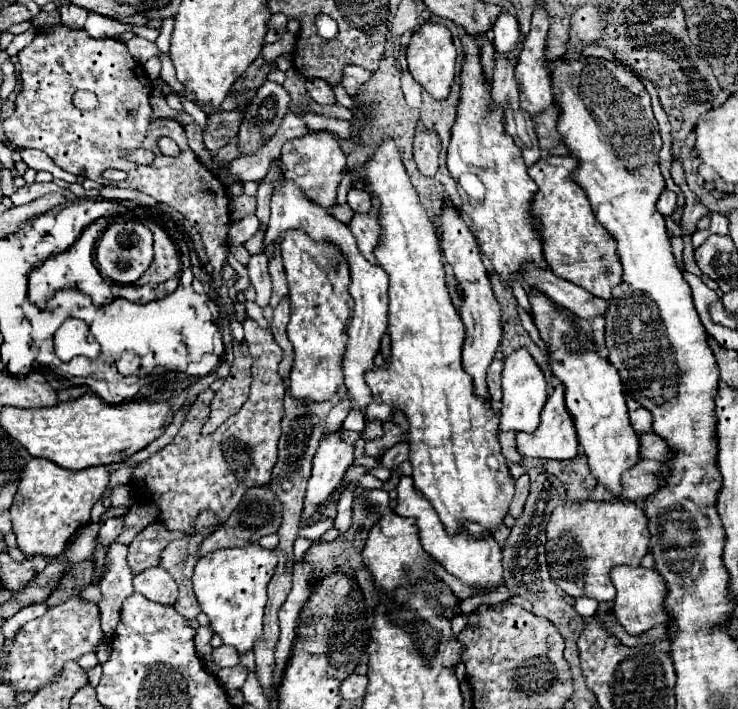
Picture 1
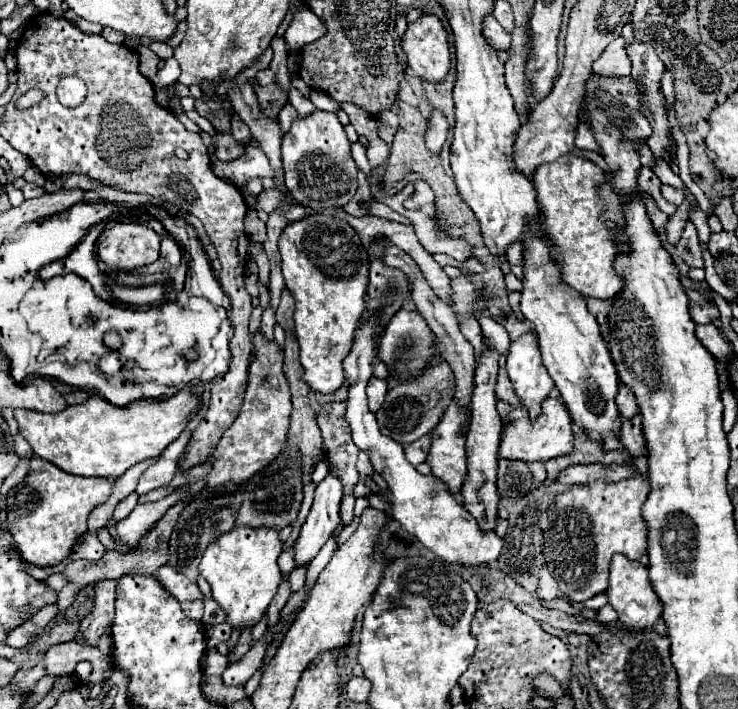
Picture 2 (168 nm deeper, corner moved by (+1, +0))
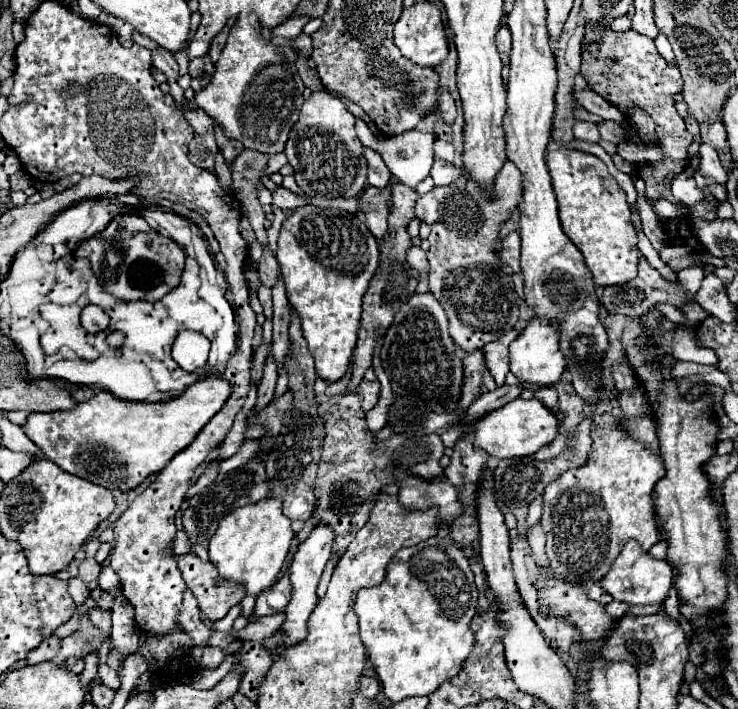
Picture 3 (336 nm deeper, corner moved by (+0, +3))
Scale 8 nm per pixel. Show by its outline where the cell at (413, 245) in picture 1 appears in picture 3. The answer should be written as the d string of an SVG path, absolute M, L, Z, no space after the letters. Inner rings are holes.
M363 379L361 381L361 407L365 409L365 411L371 411L375 405L377 405L377 399L379 399L380 395L380 383L375 381L367 381Z

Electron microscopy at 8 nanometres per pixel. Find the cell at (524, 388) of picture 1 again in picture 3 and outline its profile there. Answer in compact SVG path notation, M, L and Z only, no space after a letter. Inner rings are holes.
M533 317L529 325L519 333L519 337L509 345L509 357L511 357L511 373L519 381L545 387L555 385L565 371L565 357L559 349L559 323L543 317Z

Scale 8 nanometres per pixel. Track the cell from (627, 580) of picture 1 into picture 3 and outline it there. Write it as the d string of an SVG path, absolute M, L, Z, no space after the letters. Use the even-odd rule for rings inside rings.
M627 541L619 557L613 561L609 573L601 579L601 587L615 599L629 605L649 605L665 601L669 589L673 587L673 567L669 561L659 561L649 555L637 541Z

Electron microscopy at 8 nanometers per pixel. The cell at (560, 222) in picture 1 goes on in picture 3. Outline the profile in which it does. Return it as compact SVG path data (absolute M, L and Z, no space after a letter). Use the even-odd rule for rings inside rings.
M561 147L547 151L547 167L559 203L561 227L583 253L595 285L619 285L635 279L641 251L631 223L631 207L625 191L609 175L605 163L595 155Z

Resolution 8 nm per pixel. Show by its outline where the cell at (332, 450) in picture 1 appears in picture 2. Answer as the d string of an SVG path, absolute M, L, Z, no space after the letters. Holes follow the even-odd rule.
M330 474L316 484L314 502L296 540L296 564L308 564L340 522L342 482Z

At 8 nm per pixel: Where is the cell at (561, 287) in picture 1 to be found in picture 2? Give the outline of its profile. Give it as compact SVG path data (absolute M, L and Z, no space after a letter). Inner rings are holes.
M514 242L510 244L510 248L506 250L506 258L510 262L512 272L516 274L516 278L524 279L524 244L522 242Z

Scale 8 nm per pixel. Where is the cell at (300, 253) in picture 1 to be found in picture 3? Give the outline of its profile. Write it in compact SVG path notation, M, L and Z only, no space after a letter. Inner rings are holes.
M303 205L283 221L277 241L277 261L287 299L301 319L317 375L327 383L339 381L349 367L357 343L363 293L379 265L377 239L359 215Z

